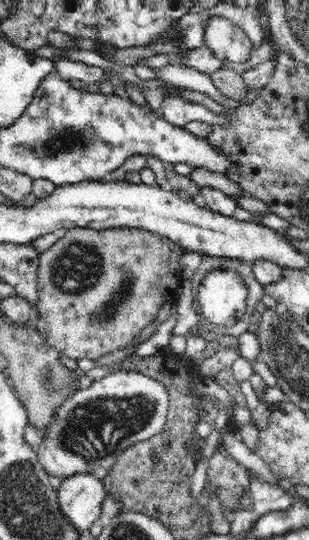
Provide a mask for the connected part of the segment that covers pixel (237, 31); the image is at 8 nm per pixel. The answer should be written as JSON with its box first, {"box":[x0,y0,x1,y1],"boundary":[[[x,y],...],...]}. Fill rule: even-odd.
{"box":[203,18,256,64],"boundary":[[[210,18],[203,39],[203,44],[206,44],[218,60],[230,60],[236,64],[246,62],[250,51],[256,48],[242,28],[234,21],[224,18]]]}

